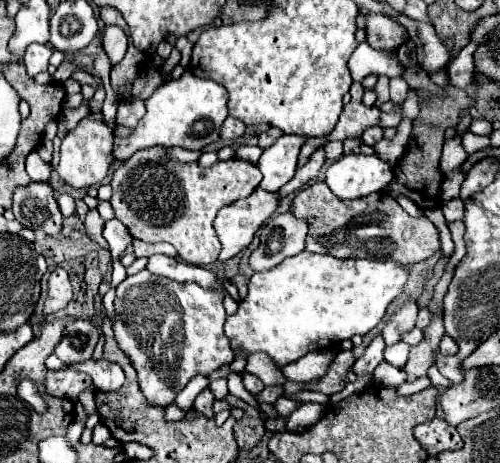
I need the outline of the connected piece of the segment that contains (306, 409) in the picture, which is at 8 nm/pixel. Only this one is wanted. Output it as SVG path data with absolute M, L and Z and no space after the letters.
M302 404L298 406L290 416L286 416L286 430L288 432L300 432L300 430L308 430L308 426L314 426L322 414L324 414L324 406L320 404Z

